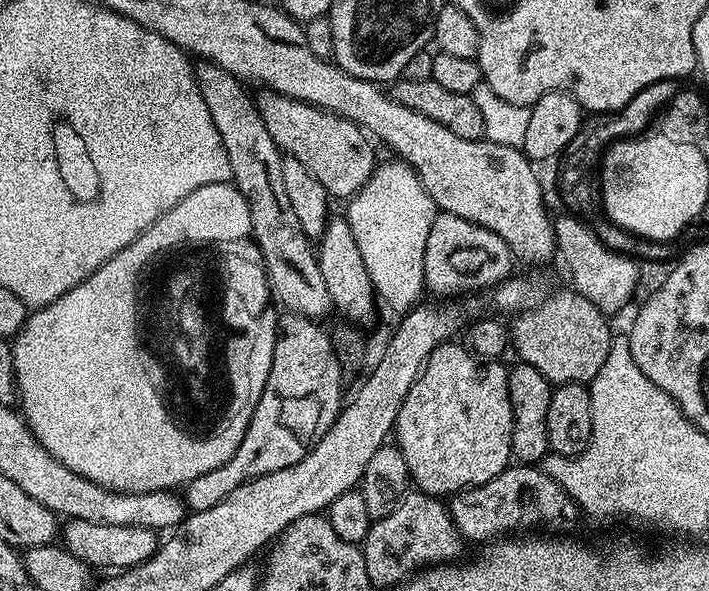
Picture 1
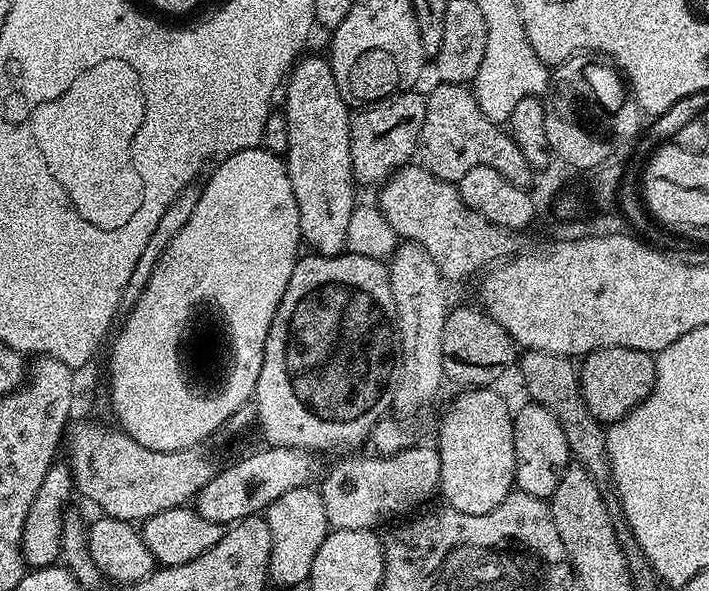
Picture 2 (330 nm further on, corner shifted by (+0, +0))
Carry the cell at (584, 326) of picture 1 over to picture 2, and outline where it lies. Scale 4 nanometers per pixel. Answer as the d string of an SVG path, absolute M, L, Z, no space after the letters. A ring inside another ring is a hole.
M598 348L583 357L578 368L580 389L590 414L594 414L594 418L605 426L630 414L651 394L655 382L655 364L653 353L629 348Z

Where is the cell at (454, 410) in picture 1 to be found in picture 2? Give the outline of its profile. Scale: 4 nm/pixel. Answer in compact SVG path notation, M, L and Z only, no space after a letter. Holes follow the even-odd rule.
M488 386L457 391L460 393L440 420L440 492L448 499L445 500L447 507L462 514L490 514L502 498L514 491L514 412L498 393L492 391L496 390Z

